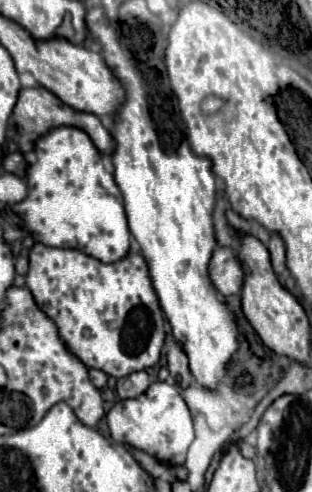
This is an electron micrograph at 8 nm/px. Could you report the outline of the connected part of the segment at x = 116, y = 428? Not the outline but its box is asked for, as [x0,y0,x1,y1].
[106,382,194,466]

